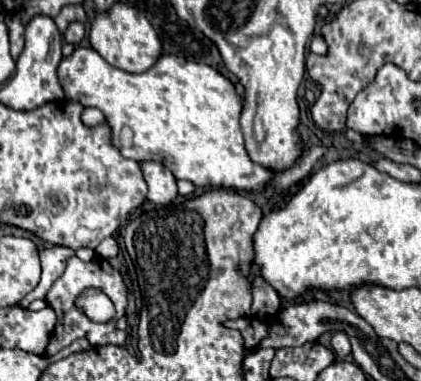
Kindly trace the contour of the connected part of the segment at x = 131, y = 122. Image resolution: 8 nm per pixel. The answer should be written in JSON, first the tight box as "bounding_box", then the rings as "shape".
{"bounding_box":[57,45,273,191],"shape":[[[79,45],[69,57],[61,59],[57,77],[69,101],[79,101],[83,107],[97,107],[103,111],[105,121],[111,127],[111,143],[129,159],[159,161],[177,179],[187,179],[195,187],[255,191],[265,187],[273,177],[269,169],[253,163],[247,157],[239,125],[243,99],[235,95],[233,83],[227,77],[205,63],[185,61],[185,57],[163,53],[151,69],[143,73],[127,73],[109,65],[95,49]]]}

